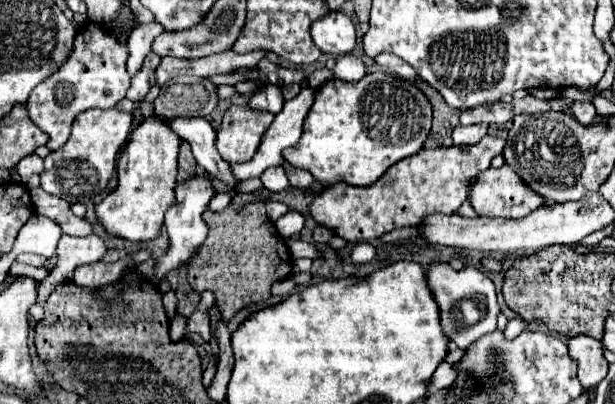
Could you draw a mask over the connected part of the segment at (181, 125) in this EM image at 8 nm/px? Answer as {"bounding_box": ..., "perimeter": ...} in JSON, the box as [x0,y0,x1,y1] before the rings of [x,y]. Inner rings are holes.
{"bounding_box":[168,118,240,190],"perimeter":[[[178,118],[168,120],[168,124],[182,140],[188,140],[198,166],[202,166],[208,176],[222,182],[228,190],[236,190],[240,180],[232,174],[230,164],[218,156],[218,150],[214,146],[216,130],[204,118]]]}

